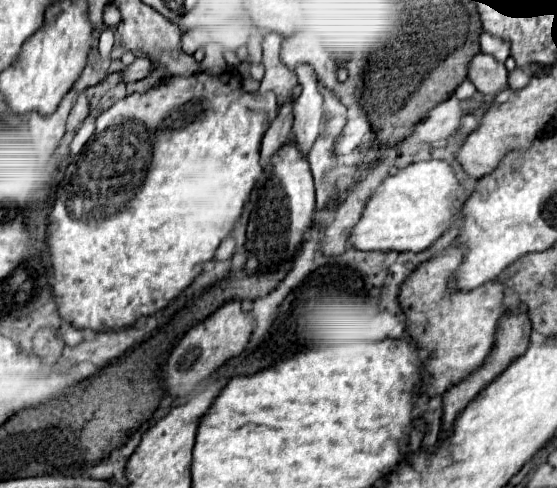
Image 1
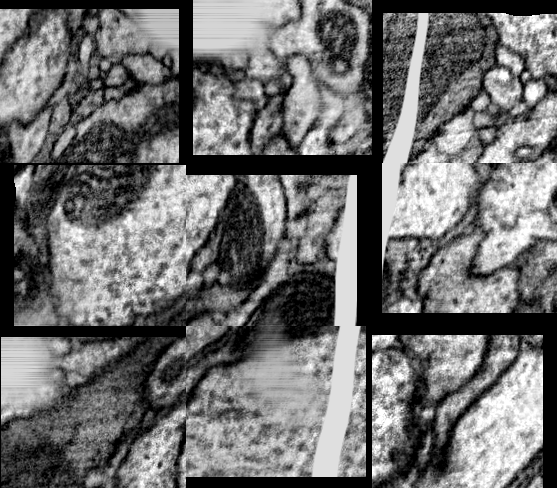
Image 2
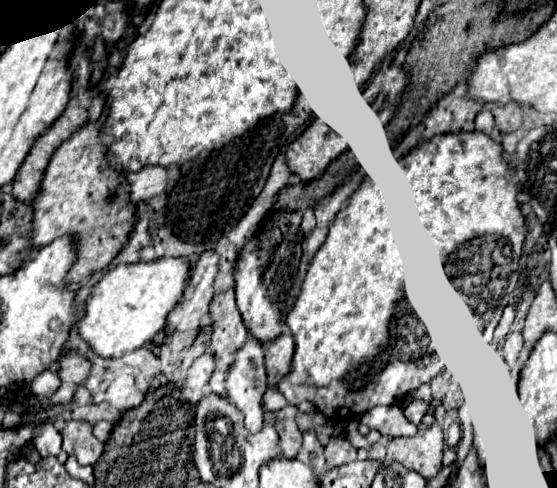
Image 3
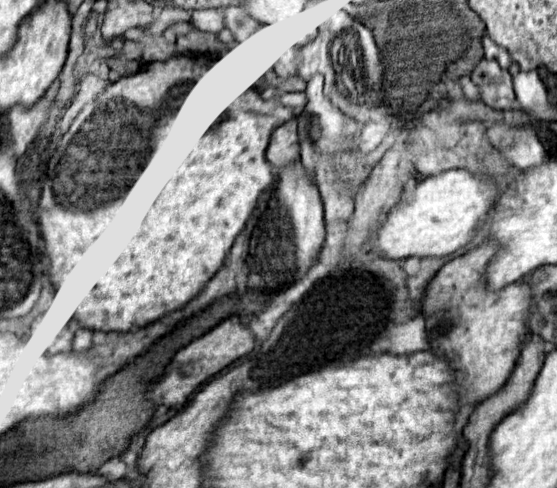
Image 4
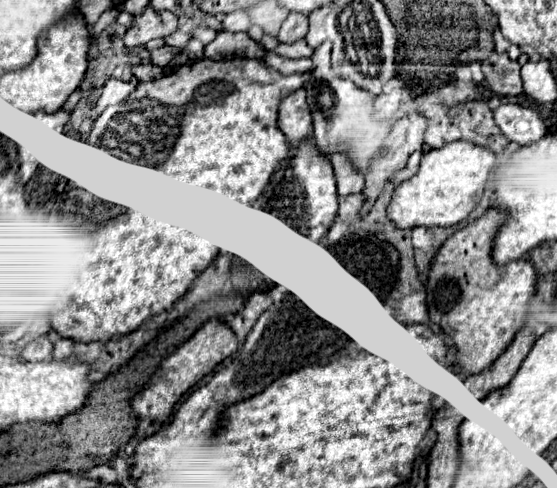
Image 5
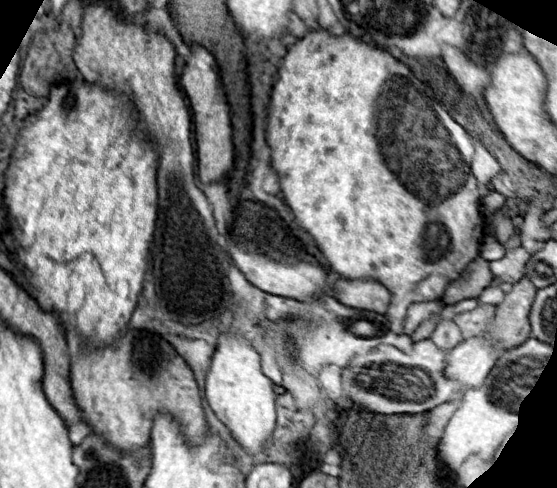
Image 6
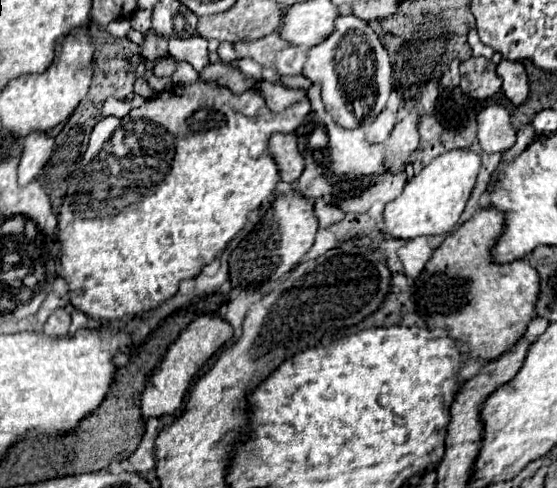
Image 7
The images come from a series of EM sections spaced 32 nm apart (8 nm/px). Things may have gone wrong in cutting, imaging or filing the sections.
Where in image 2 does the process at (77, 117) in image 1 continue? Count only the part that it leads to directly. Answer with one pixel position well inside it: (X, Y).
(61, 115)

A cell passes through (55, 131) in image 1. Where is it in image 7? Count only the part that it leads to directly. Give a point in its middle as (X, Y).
(37, 149)

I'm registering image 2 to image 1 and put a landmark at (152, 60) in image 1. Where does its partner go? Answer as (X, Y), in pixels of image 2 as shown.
(126, 67)

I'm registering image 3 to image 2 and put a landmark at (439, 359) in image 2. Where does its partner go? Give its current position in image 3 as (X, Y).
(91, 164)

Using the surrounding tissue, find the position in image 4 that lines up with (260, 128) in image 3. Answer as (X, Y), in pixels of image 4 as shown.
(277, 376)

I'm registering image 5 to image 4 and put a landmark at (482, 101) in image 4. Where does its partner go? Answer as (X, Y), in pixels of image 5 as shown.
(489, 86)

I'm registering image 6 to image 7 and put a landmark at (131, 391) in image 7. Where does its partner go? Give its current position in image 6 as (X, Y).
(218, 43)

